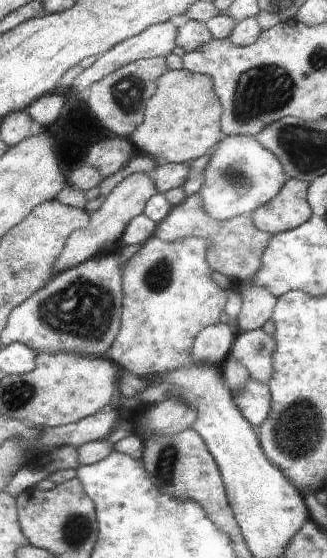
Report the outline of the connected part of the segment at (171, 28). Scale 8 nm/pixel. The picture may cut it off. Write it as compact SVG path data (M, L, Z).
M171 22L150 26L143 30L137 37L128 38L127 42L121 42L111 50L111 54L102 54L96 57L95 62L81 72L75 80L73 90L88 90L88 88L105 78L108 74L115 72L118 68L125 66L135 60L145 58L167 58L176 46L177 28Z

